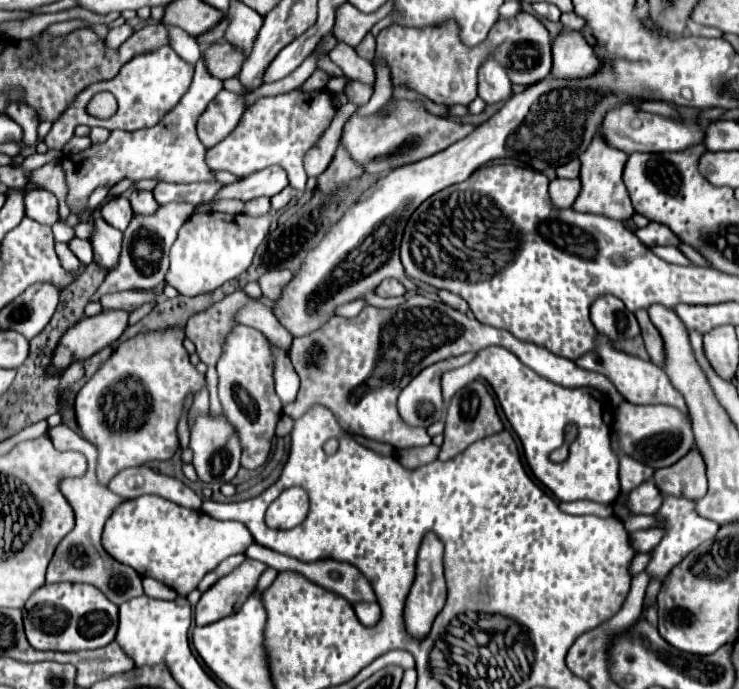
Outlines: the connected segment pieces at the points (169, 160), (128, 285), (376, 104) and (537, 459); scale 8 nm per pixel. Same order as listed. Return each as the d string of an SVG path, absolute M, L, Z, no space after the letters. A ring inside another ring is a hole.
M200 60L196 64L196 76L192 78L190 90L182 96L182 100L170 110L160 124L136 132L114 130L104 144L92 144L88 150L78 156L64 156L62 166L68 180L68 206L72 212L80 212L86 208L88 196L102 184L114 186L122 178L142 180L142 178L158 178L164 182L200 182L214 180L208 164L204 162L206 148L196 136L196 120L200 112L204 112L206 104L214 100L214 96L222 90L222 82L210 76Z
M162 204L154 214L134 214L130 220L124 240L122 240L122 254L120 264L108 272L102 286L90 298L90 302L100 302L100 298L108 292L122 292L122 290L152 290L164 282L168 272L168 252L176 240L180 226L190 218L192 204Z
M382 64L382 66L376 66L376 86L374 86L374 94L372 94L369 102L361 106L356 112L360 115L370 115L374 112L378 112L392 96L392 82L390 82L390 72L388 68Z
M488 346L480 350L472 362L462 368L448 370L442 376L442 394L444 404L456 394L464 384L474 378L486 378L494 388L498 402L518 434L526 462L532 474L546 486L560 502L574 500L592 500L600 504L612 504L620 494L619 460L610 446L610 426L612 412L606 396L594 388L566 388L550 382L548 378L534 374L524 366L510 350L502 346ZM574 422L578 426L578 438L570 444L570 454L564 462L554 464L548 460L548 454L564 444L564 426Z

